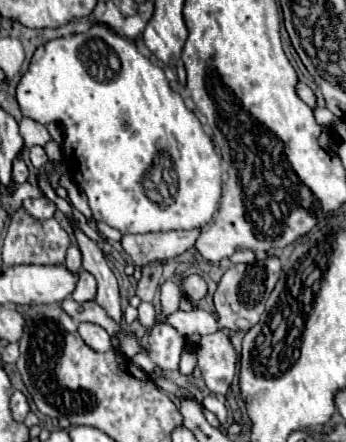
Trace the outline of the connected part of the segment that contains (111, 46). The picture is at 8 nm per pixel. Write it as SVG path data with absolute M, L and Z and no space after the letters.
M92 26L86 34L82 34L82 38L56 38L46 42L44 46L38 46L28 70L24 72L18 88L16 88L16 96L18 96L18 104L24 116L38 120L42 124L50 124L56 122L58 126L62 126L64 130L64 164L72 176L72 180L80 186L80 190L86 194L90 210L92 210L92 218L98 222L106 222L108 226L120 230L122 234L148 234L148 232L160 232L160 230L194 230L194 228L202 228L206 226L214 214L218 212L218 204L222 198L222 160L216 154L212 140L208 134L204 134L200 120L196 118L194 112L190 112L182 100L180 94L176 94L166 76L164 70L156 64L152 64L150 58L142 56L136 46L118 36L112 34L108 28L104 26Z

